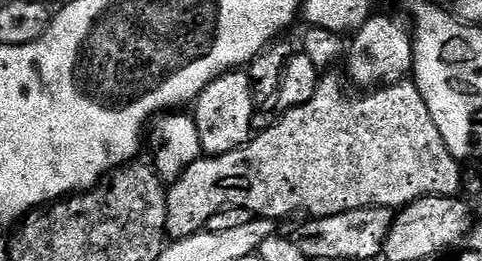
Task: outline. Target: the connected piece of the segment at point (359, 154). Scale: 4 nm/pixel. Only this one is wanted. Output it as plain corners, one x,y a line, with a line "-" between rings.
334,71
327,72
318,82
316,95
312,95
312,99
308,99
308,103
304,103
300,107
285,110
281,114
282,118
279,119
278,125
270,125
262,134
259,132
257,135
251,136
250,141
246,145
241,145
236,151
228,151
219,157
207,157
205,155
199,157
175,181
169,182
166,189
167,238
180,241
185,237
190,237
193,233
203,232
208,219
212,215
216,215
216,211
221,209
243,209
258,219
290,217
293,213
304,212
305,209
307,209
307,214
310,217
327,217
328,215
336,215
369,205
379,205
385,209
397,211
403,205
411,205
413,201
419,201
421,197
458,197
460,193
458,188
462,185
463,166
448,151
448,147
432,119
432,111
428,111
428,103
424,103
424,95
420,95
420,91
413,80
403,79
394,85
371,88
369,91
363,92
366,93
363,97
353,97
346,90
347,82
343,81
334,74

